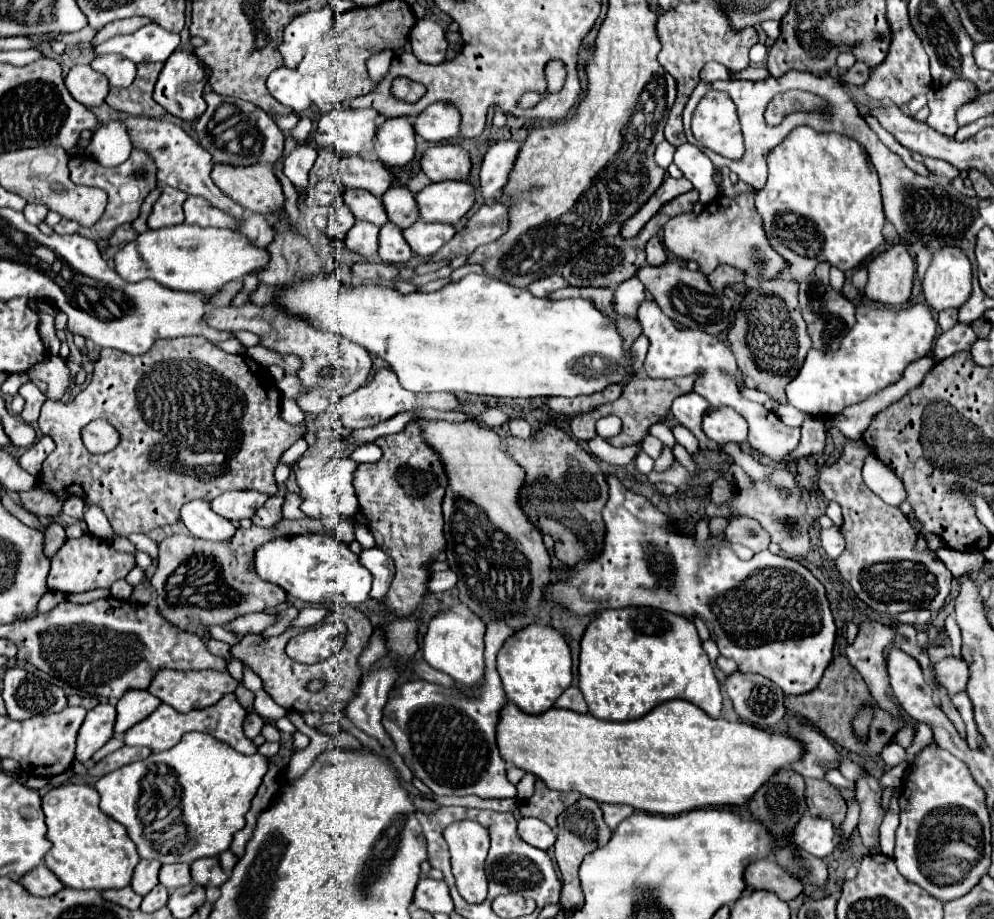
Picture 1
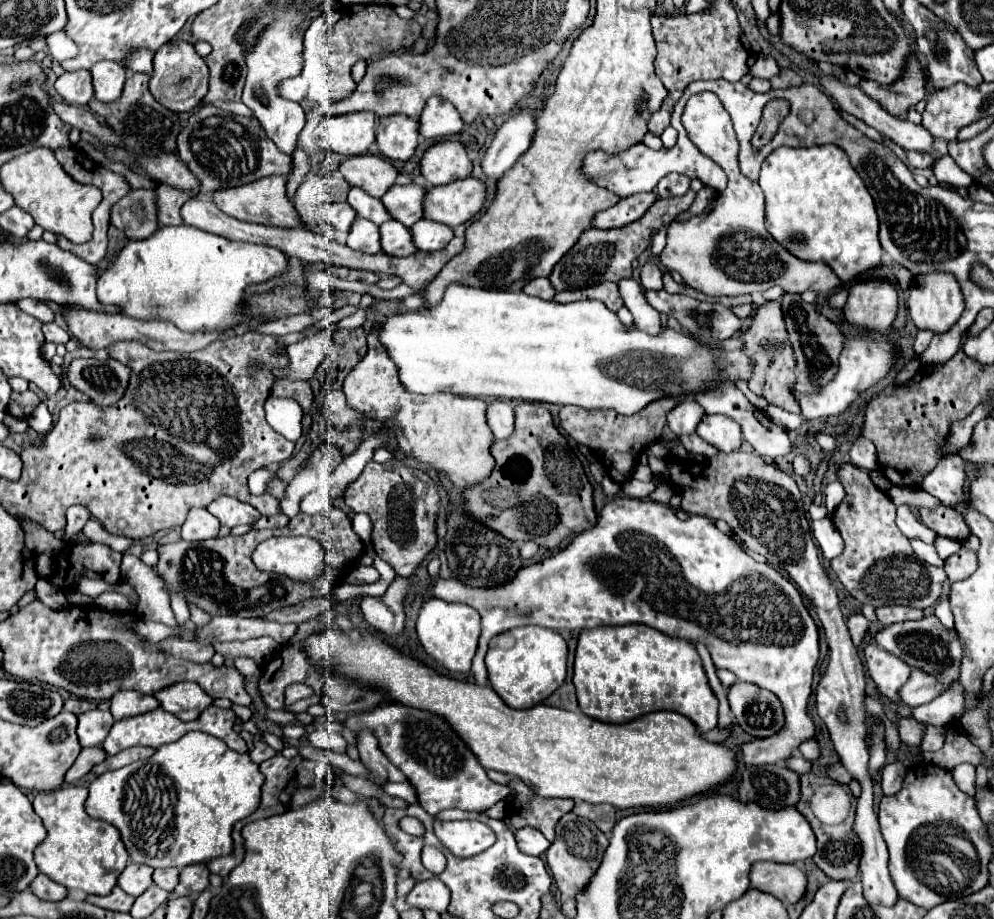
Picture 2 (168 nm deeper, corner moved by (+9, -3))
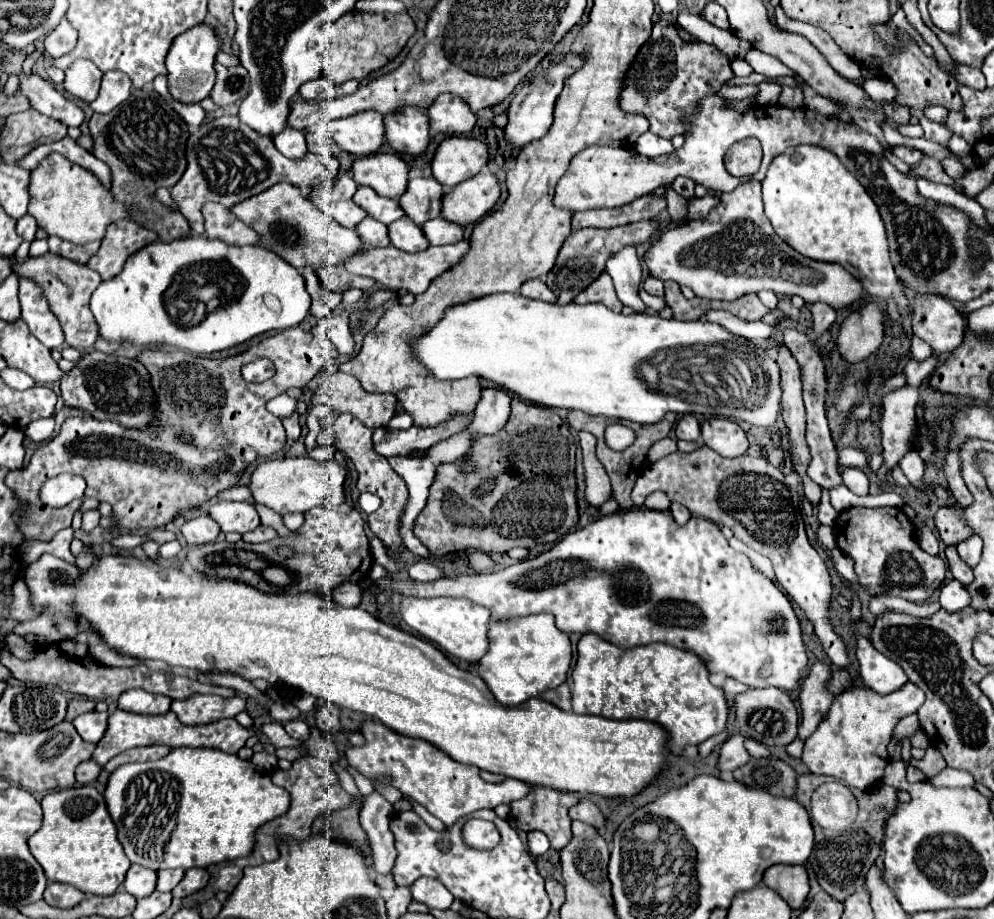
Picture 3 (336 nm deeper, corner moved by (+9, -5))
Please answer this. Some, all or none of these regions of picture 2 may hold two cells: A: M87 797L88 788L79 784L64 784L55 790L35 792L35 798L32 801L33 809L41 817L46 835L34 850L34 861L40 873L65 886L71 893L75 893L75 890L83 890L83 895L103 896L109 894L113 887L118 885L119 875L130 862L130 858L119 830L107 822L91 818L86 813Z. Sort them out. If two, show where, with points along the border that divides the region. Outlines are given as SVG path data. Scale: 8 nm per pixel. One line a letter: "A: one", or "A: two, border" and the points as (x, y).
A: one

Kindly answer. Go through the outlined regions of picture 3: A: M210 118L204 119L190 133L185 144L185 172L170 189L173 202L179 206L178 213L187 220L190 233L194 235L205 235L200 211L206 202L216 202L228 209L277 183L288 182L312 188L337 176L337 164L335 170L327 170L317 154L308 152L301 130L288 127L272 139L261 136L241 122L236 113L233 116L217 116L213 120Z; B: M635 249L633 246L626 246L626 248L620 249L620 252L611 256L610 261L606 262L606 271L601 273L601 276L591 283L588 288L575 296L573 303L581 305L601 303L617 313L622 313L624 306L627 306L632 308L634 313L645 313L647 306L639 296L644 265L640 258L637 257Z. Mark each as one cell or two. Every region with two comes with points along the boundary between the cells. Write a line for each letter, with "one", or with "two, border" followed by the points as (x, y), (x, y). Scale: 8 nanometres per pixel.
A: two, border (272, 139), (273, 145), (286, 156), (299, 157), (307, 153)
B: two, border (606, 270), (610, 275), (615, 295), (624, 305)

